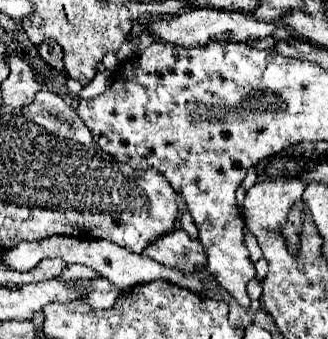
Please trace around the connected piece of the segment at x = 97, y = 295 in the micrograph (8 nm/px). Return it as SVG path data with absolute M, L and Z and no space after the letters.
M107 278L91 280L91 296L87 296L87 304L95 310L105 310L115 304L115 300L121 296L121 290L109 282Z

